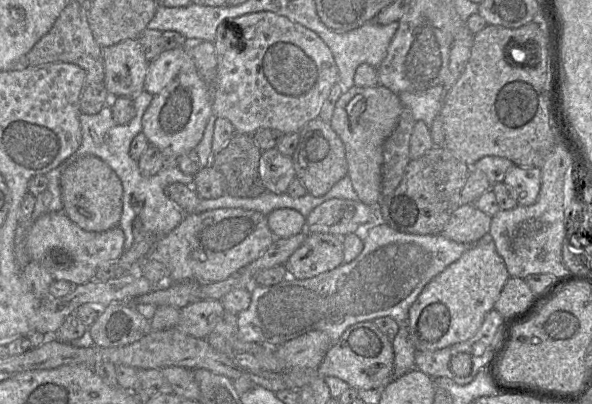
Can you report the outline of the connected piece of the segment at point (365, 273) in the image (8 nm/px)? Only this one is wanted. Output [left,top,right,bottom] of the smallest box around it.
[237,221,473,348]

